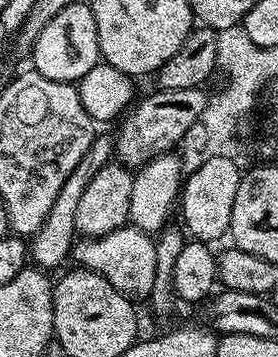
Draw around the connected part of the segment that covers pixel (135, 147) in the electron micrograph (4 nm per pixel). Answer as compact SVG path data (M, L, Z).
M188 88L187 90L155 89L151 98L139 101L121 119L116 138L116 158L127 168L137 168L156 160L156 156L171 153L174 145L189 132L197 127L202 120L202 113L208 101L207 91L202 88Z

